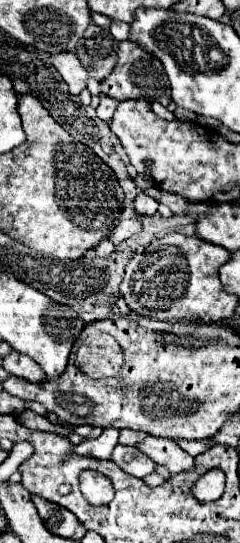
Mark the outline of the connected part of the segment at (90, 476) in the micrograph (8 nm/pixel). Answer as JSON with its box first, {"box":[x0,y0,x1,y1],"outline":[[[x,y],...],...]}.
{"box":[79,471,113,499],"outline":[[[83,471],[79,475],[79,483],[81,483],[81,493],[83,497],[91,497],[91,499],[99,499],[99,497],[113,497],[113,485],[111,479],[101,475],[99,471]]]}

